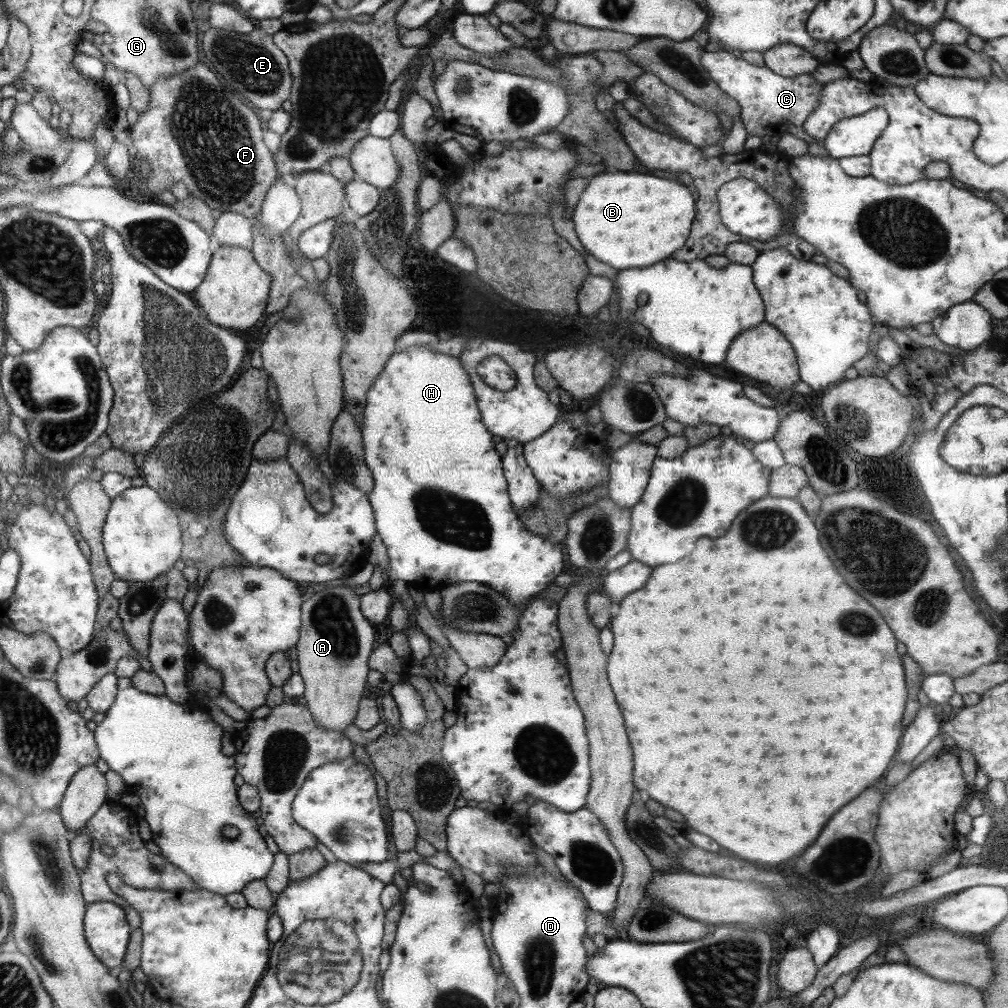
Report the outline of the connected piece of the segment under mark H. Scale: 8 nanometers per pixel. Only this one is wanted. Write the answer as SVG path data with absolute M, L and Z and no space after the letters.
M413 347L404 352L394 353L369 391L365 406L365 420L362 421L360 429L364 436L365 462L374 479L374 488L370 490L369 500L376 512L377 536L382 537L390 558L390 569L384 572L386 577L393 581L403 580L429 590L440 590L448 584L460 582L482 583L504 593L510 599L510 603L520 606L542 592L558 574L564 572L564 551L562 551L564 542L554 543L545 535L534 534L517 517L517 511L513 508L512 499L509 497L504 460L500 460L500 454L494 448L493 433L485 426L477 403L472 376L468 374L458 358L441 354L440 351L434 351L430 347Z

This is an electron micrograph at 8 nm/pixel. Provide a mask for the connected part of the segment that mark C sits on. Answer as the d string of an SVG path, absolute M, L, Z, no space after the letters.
M705 50L702 53L702 66L722 91L740 105L743 110L743 124L749 136L780 138L784 134L792 134L808 145L819 142L805 132L806 118L818 106L818 98L821 98L823 86L811 73L786 78L785 75L770 70L765 64L756 66L754 63L746 62L742 57L735 57L726 50L716 52Z

